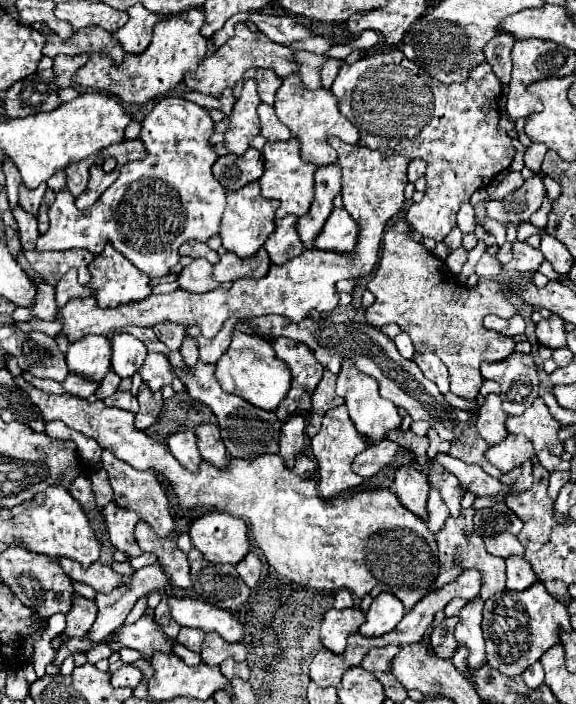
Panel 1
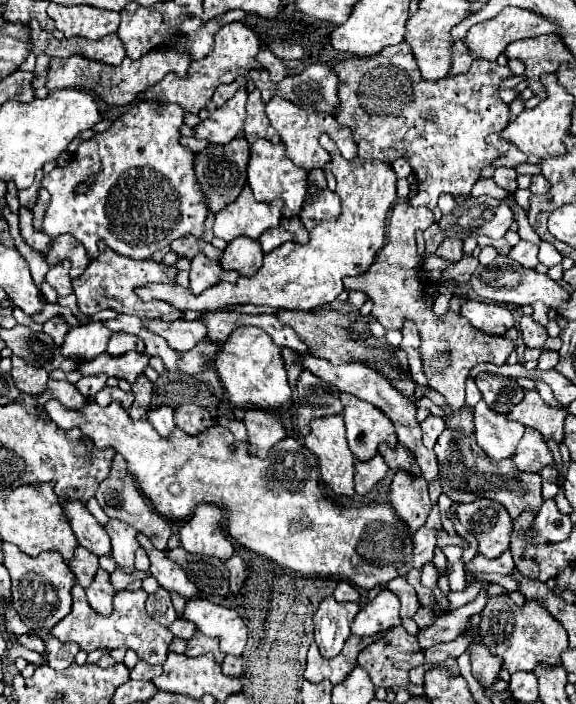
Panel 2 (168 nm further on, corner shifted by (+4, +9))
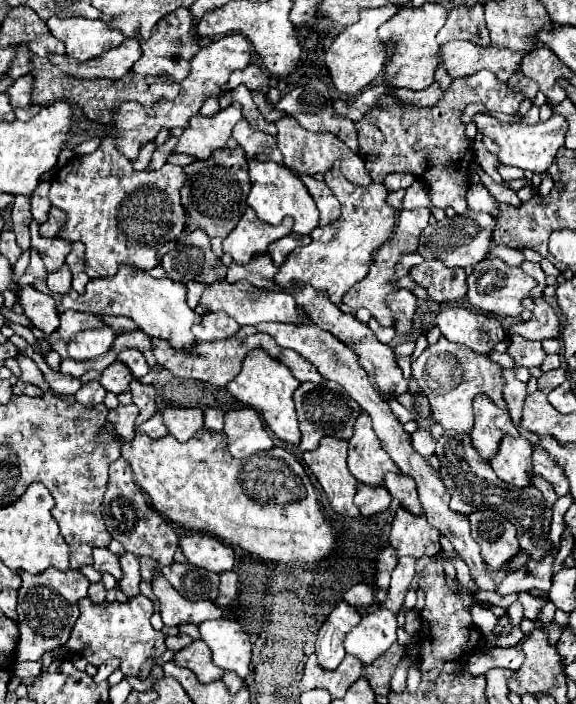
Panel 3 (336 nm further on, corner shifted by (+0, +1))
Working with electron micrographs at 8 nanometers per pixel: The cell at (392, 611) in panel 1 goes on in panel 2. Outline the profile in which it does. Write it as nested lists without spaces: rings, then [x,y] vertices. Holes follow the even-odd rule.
[[[381,591],[371,603],[361,607],[357,617],[353,619],[351,633],[359,637],[371,637],[397,625],[401,625],[399,599],[391,591]]]

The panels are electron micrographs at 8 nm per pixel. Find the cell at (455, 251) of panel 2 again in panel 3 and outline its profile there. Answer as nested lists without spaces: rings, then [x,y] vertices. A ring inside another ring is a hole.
[[[439,259],[425,261],[411,269],[411,277],[429,291],[429,297],[437,303],[457,301],[467,295],[465,271],[461,267],[447,267]]]

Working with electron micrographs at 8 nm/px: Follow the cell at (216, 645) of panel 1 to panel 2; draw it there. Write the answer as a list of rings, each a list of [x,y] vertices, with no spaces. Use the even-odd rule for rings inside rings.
[[[195,631],[195,635],[187,641],[185,655],[199,657],[199,655],[207,655],[207,653],[211,653],[217,663],[223,663],[223,659],[225,659],[225,655],[219,651],[219,641],[215,641],[215,637],[207,637],[207,635]]]

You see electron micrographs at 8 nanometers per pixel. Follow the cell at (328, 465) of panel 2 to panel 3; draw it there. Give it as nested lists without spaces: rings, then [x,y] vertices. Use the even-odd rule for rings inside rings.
[[[323,437],[317,449],[303,453],[303,461],[321,483],[333,511],[347,517],[357,517],[359,509],[353,503],[357,481],[347,469],[347,441]]]

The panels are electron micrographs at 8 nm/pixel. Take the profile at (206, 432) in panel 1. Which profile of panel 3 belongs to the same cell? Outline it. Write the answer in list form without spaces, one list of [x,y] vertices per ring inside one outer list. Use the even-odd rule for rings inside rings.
[[[165,409],[161,413],[165,425],[169,427],[169,433],[175,435],[177,441],[189,441],[205,427],[201,409]]]

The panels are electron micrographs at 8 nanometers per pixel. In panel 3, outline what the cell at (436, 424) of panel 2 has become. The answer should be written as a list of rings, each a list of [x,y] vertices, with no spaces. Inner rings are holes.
[[[419,427],[415,433],[411,433],[411,443],[413,443],[413,449],[423,459],[429,459],[435,453],[435,445],[437,445],[437,441],[431,437],[431,433],[423,427]]]

